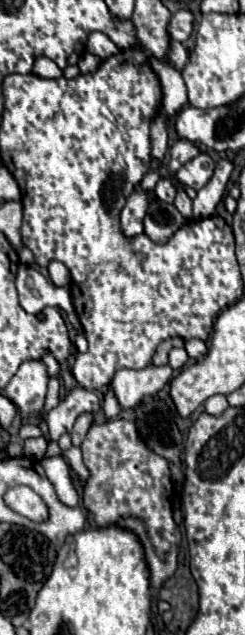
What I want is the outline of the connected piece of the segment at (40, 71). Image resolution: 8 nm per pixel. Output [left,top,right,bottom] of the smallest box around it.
[32,56,56,78]

